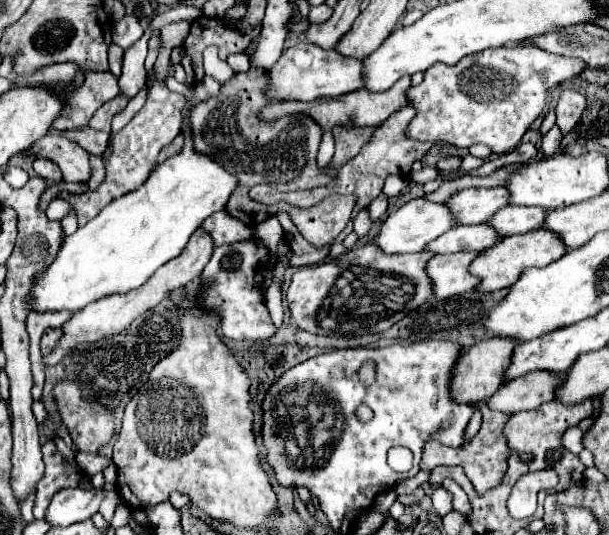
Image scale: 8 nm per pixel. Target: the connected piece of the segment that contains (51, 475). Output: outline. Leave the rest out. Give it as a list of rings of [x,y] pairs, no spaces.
[[[46,441],[42,445],[42,455],[44,455],[46,471],[36,487],[38,489],[36,505],[34,505],[36,519],[44,519],[54,493],[58,493],[60,489],[66,489],[66,487],[78,487],[78,483],[82,479],[82,471],[78,469],[78,465],[68,463],[52,441]]]

